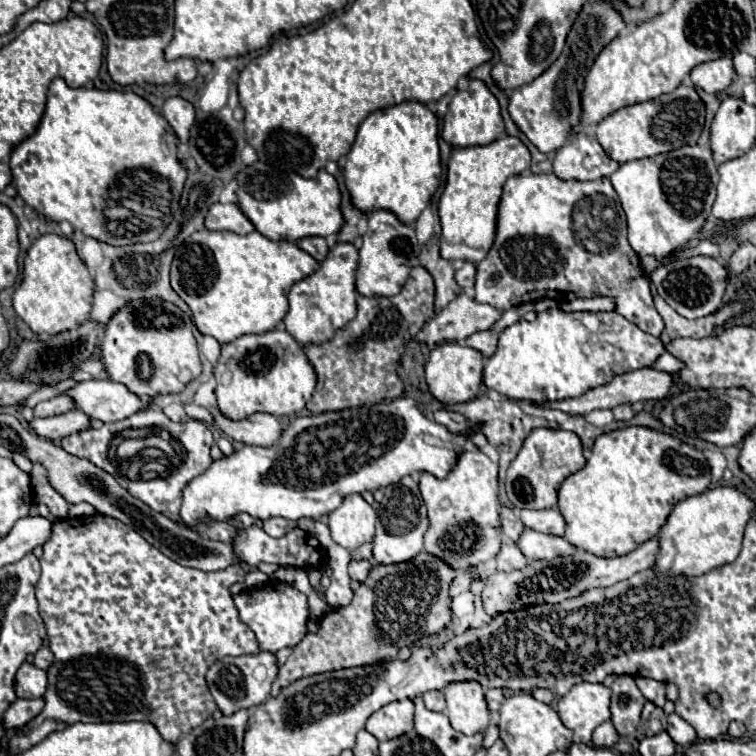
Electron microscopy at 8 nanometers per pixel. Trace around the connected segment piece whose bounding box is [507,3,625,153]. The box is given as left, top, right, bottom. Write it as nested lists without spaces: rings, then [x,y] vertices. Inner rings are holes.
[[[585,3],[577,21],[571,27],[571,33],[567,37],[567,45],[561,57],[533,83],[523,85],[511,93],[507,111],[513,123],[521,129],[521,133],[541,153],[557,151],[571,137],[571,127],[579,121],[579,109],[581,109],[579,95],[581,95],[581,85],[585,81],[589,65],[593,65],[599,51],[609,41],[613,41],[623,27],[625,23],[621,15],[609,3]],[[573,77],[575,77],[575,85],[573,85]]]

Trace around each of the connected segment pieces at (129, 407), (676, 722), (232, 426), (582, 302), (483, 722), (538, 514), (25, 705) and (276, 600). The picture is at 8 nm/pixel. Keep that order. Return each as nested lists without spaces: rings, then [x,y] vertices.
[[[107,379],[81,381],[63,393],[73,399],[79,411],[89,415],[91,419],[101,421],[119,421],[147,407],[147,403],[141,401],[137,395],[129,393],[125,385]]]
[[[671,713],[671,715],[669,715],[667,733],[669,733],[669,737],[671,737],[677,745],[681,745],[681,747],[687,747],[687,745],[691,745],[691,743],[697,739],[695,729],[693,729],[689,723],[685,723],[677,713]]]
[[[215,411],[215,421],[227,437],[255,447],[271,447],[273,443],[277,443],[283,431],[279,419],[269,413],[255,413],[243,421],[231,421]]]
[[[595,297],[595,299],[575,299],[565,305],[567,311],[611,311],[613,309],[613,299],[609,297]]]
[[[477,681],[451,683],[443,689],[447,709],[445,715],[455,731],[463,735],[475,735],[487,729],[491,723],[491,711],[483,697],[483,687]]]
[[[543,509],[543,511],[521,511],[521,521],[525,527],[539,531],[539,533],[549,533],[549,535],[563,535],[565,533],[565,519],[557,509]]]
[[[39,697],[39,699],[17,699],[3,715],[5,727],[7,729],[25,727],[31,719],[35,719],[41,713],[43,705],[45,705],[43,697]]]
[[[271,581],[265,587],[245,589],[243,593],[235,595],[233,599],[239,609],[241,621],[253,629],[257,643],[263,651],[277,653],[279,649],[295,647],[307,635],[307,621],[309,621],[307,595],[301,593],[299,589],[295,589],[293,585],[287,585],[281,581]]]

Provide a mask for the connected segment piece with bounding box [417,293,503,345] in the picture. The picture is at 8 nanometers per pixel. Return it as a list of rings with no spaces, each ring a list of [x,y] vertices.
[[[461,293],[437,317],[425,323],[417,339],[425,341],[427,345],[437,345],[443,341],[465,341],[469,335],[493,327],[501,315],[503,313],[497,307],[477,303],[475,299]]]

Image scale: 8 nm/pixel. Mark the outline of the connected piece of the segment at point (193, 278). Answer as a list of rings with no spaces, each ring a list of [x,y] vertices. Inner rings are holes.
[[[197,231],[177,249],[173,267],[171,267],[171,287],[175,293],[189,305],[193,311],[193,323],[203,335],[215,337],[219,343],[229,343],[247,333],[265,333],[277,327],[277,323],[285,317],[287,291],[293,283],[311,275],[317,269],[317,261],[301,251],[295,243],[289,241],[271,241],[263,237],[259,231],[249,235],[237,235],[231,231]]]

